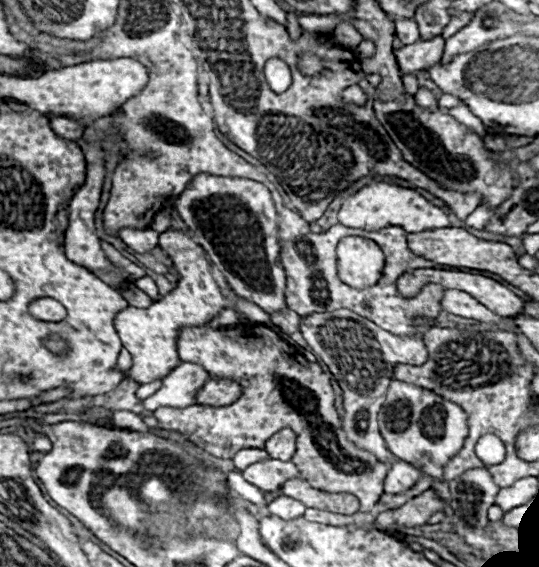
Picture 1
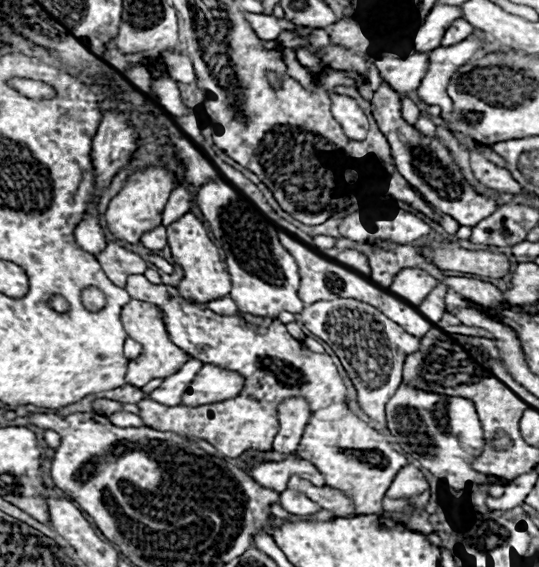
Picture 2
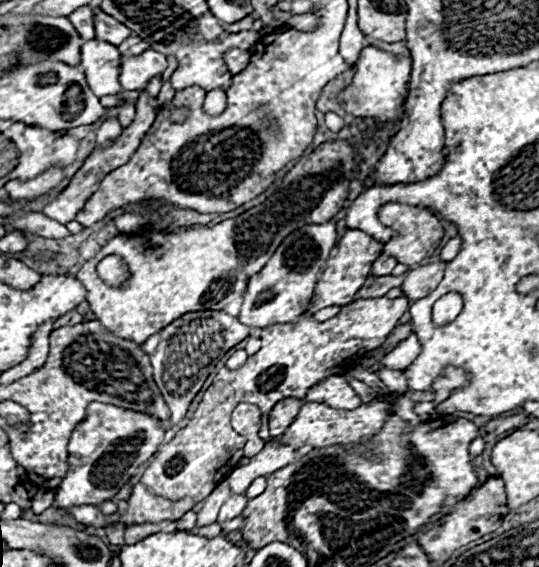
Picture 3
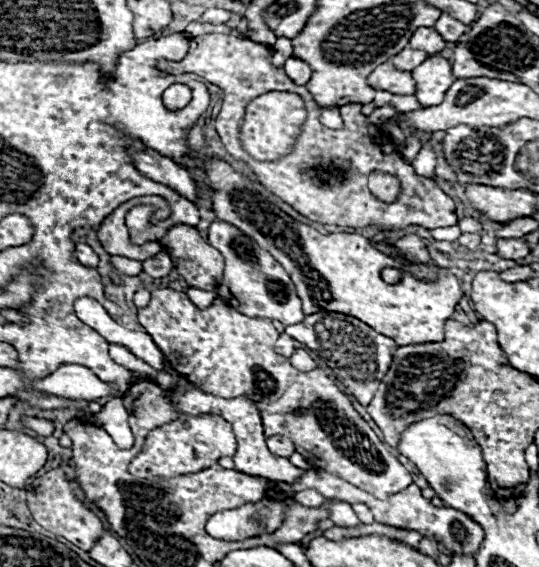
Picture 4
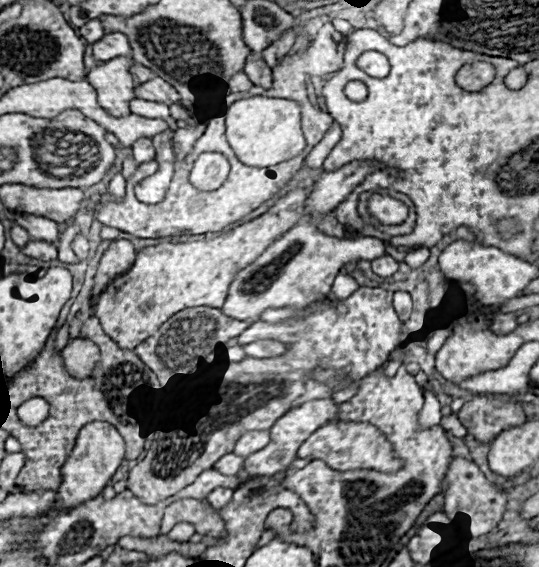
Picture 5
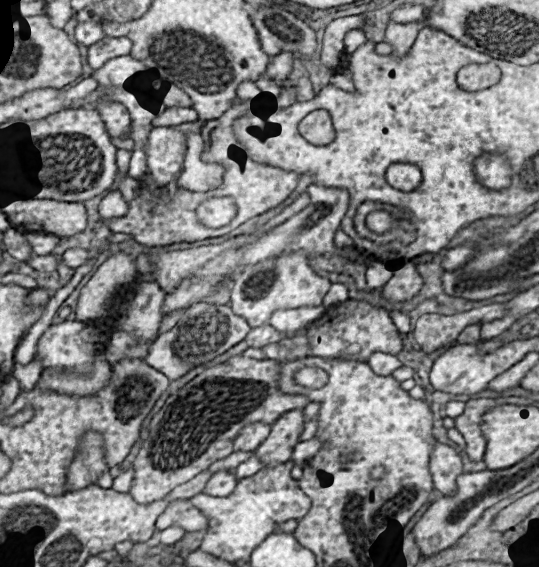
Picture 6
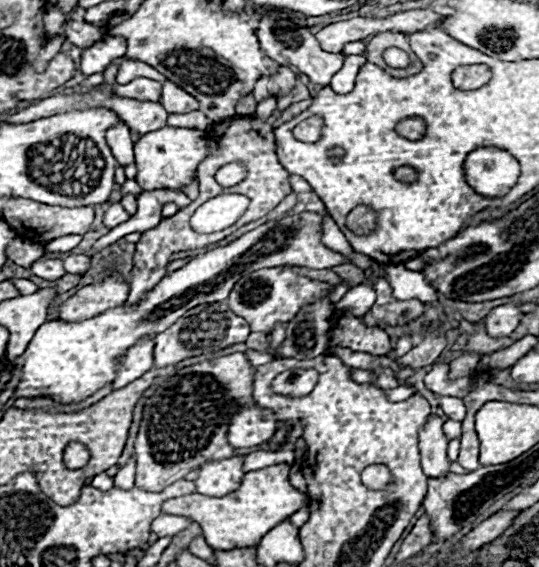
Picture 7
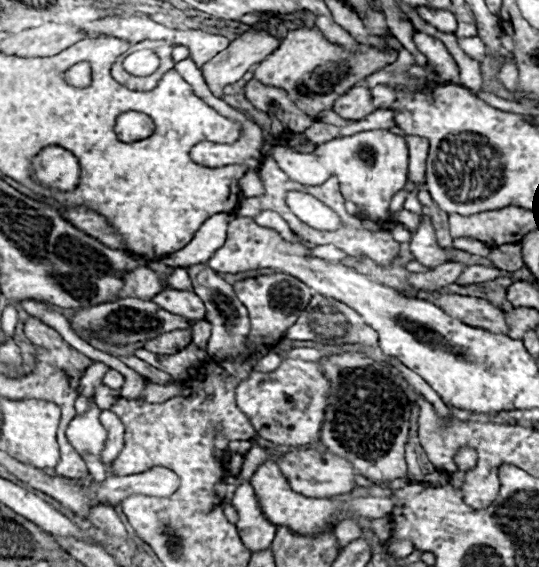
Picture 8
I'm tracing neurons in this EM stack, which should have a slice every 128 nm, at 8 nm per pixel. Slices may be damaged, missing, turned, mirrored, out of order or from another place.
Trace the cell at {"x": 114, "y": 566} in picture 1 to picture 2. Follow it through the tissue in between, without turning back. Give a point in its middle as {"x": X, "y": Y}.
{"x": 65, "y": 519}

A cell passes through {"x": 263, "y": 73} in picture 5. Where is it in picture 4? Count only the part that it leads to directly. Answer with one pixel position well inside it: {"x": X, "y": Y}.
{"x": 281, "y": 51}

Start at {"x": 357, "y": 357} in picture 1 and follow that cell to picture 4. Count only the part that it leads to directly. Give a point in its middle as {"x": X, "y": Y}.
{"x": 352, "y": 351}

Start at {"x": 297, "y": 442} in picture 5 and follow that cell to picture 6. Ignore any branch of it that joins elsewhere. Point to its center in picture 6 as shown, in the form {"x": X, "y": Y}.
{"x": 286, "y": 433}

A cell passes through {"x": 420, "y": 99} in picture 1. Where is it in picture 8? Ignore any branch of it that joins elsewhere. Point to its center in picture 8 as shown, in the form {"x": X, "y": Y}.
{"x": 422, "y": 246}

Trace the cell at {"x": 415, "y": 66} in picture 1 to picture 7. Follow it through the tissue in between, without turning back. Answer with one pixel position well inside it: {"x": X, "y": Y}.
{"x": 174, "y": 101}

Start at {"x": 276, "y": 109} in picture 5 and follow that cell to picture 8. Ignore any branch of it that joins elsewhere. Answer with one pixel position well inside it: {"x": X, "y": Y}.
{"x": 154, "y": 195}

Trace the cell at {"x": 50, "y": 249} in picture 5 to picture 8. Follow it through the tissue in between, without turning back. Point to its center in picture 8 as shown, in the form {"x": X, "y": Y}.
{"x": 477, "y": 274}

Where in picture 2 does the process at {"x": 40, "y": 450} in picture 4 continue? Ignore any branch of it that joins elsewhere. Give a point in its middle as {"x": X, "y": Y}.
{"x": 7, "y": 460}

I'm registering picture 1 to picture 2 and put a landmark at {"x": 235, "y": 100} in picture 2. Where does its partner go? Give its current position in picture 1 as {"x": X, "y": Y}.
{"x": 241, "y": 93}

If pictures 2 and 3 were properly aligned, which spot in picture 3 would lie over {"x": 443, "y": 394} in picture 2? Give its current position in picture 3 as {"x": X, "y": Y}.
{"x": 109, "y": 399}

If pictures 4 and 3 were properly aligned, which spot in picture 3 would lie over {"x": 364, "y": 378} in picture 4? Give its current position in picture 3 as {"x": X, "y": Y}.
{"x": 179, "y": 380}

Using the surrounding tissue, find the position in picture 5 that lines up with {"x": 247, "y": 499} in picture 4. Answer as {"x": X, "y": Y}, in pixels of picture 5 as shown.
{"x": 286, "y": 497}

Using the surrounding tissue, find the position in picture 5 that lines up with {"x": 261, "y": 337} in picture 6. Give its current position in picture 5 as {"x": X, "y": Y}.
{"x": 259, "y": 334}

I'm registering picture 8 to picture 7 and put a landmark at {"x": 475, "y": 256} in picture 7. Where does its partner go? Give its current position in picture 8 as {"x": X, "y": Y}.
{"x": 63, "y": 256}

